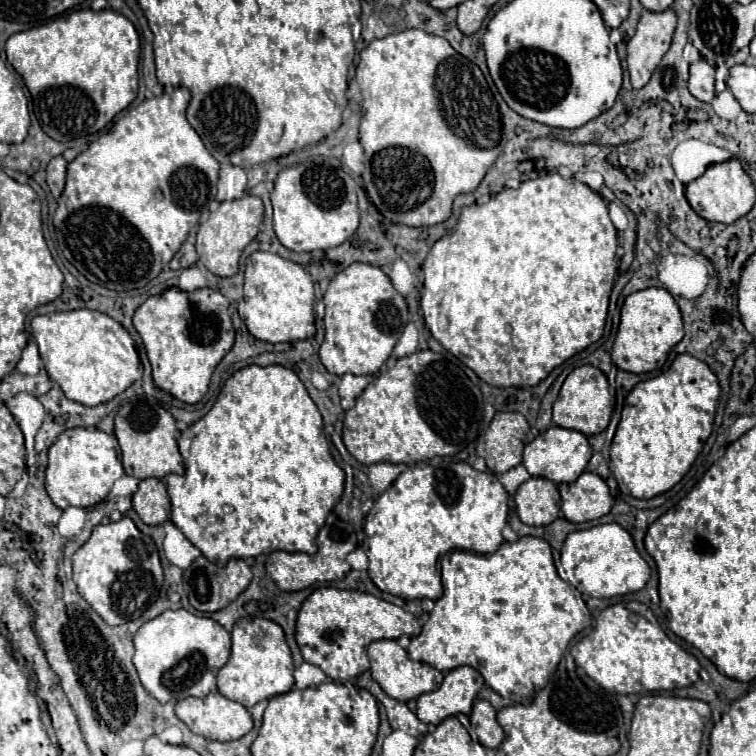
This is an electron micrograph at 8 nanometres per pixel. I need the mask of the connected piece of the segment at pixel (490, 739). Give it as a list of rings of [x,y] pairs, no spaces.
[[[477,699],[475,705],[473,705],[473,713],[470,713],[469,719],[483,747],[497,749],[503,743],[505,733],[503,733],[501,725],[497,723],[495,709],[491,707],[489,701]]]

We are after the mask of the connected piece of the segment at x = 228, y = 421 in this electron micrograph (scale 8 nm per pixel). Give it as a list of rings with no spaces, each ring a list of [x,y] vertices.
[[[249,365],[237,373],[233,373],[223,391],[219,393],[219,399],[215,401],[213,409],[199,419],[197,423],[189,425],[181,437],[179,437],[179,451],[185,459],[185,473],[183,475],[170,474],[165,477],[167,483],[167,493],[171,499],[171,521],[187,535],[187,539],[191,539],[191,543],[195,543],[195,547],[199,547],[199,551],[211,559],[215,565],[225,567],[229,559],[247,559],[247,557],[257,557],[257,555],[269,555],[271,551],[303,551],[313,555],[317,551],[315,545],[315,537],[319,533],[319,529],[323,527],[329,511],[339,503],[341,493],[343,493],[343,485],[345,485],[345,473],[343,469],[333,461],[331,453],[329,453],[329,443],[327,437],[323,433],[323,419],[321,413],[317,409],[317,405],[311,401],[305,385],[301,383],[301,379],[287,367],[281,365],[269,365],[269,367],[259,367],[259,365]]]

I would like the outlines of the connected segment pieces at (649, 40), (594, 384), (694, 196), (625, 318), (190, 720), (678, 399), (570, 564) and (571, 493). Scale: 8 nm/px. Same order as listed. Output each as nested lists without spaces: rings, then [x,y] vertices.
[[[665,9],[665,11],[659,11],[659,13],[645,11],[641,15],[639,25],[637,25],[637,33],[627,43],[627,69],[631,73],[631,85],[635,89],[647,85],[647,81],[651,79],[651,75],[657,69],[661,57],[667,53],[667,49],[671,45],[675,25],[677,25],[677,15],[675,15],[673,9]]]
[[[581,365],[569,373],[565,379],[557,401],[553,403],[553,423],[565,429],[581,431],[583,435],[601,433],[607,429],[611,413],[614,412],[615,403],[609,391],[609,381],[603,371],[593,365]]]
[[[729,159],[711,165],[699,179],[691,181],[685,187],[685,197],[699,217],[717,223],[733,223],[743,215],[747,215],[755,205],[755,185],[751,177],[743,171],[741,163],[737,159]]]
[[[649,287],[625,297],[621,307],[621,325],[613,343],[613,363],[629,373],[649,373],[661,369],[669,351],[683,339],[681,311],[667,289]]]
[[[211,693],[203,699],[195,699],[195,697],[183,699],[177,703],[175,713],[193,733],[203,735],[205,739],[213,739],[213,741],[235,741],[253,729],[251,713],[241,703],[235,703],[223,697],[221,693]]]
[[[689,353],[677,355],[661,375],[637,383],[627,395],[609,449],[609,469],[619,489],[637,499],[651,499],[679,483],[713,431],[719,395],[717,375]]]
[[[617,523],[597,525],[585,531],[575,531],[567,535],[560,550],[559,576],[577,587],[581,593],[597,599],[609,599],[617,595],[627,595],[645,587],[651,569],[647,561],[637,553],[631,535]]]
[[[591,471],[581,473],[573,483],[561,483],[559,493],[561,511],[571,523],[599,519],[613,507],[613,497],[607,483]]]

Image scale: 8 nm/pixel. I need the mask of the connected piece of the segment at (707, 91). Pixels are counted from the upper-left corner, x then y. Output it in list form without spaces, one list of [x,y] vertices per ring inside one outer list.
[[[699,59],[689,69],[689,91],[699,101],[709,103],[715,97],[715,67]]]

